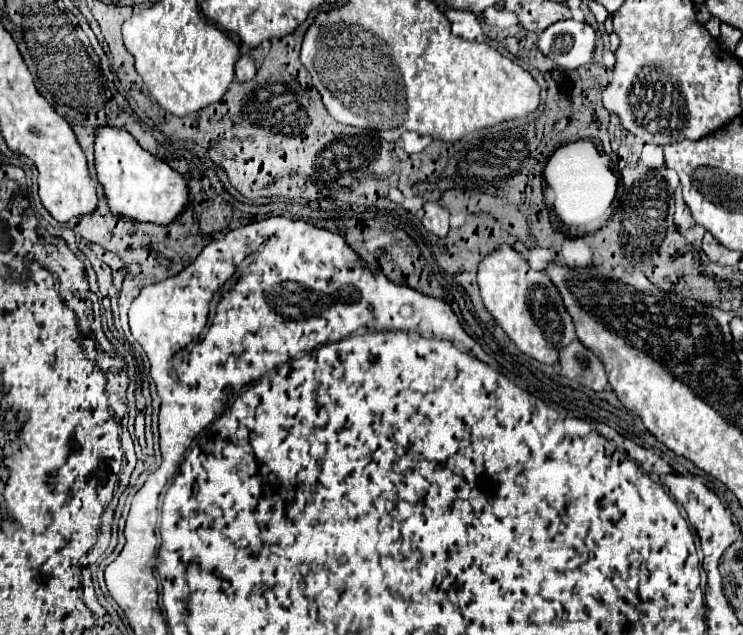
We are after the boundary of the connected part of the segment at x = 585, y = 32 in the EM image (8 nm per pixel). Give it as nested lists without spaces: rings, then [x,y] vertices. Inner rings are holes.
[[[576,20],[554,22],[538,38],[538,50],[566,70],[574,70],[574,64],[588,64],[594,46],[596,32]]]

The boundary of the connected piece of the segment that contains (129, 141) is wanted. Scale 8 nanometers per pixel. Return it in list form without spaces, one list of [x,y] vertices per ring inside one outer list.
[[[98,126],[94,130],[94,162],[98,182],[102,184],[108,206],[116,216],[124,216],[134,222],[170,224],[188,202],[186,180],[166,162],[148,154],[132,134],[122,128]]]

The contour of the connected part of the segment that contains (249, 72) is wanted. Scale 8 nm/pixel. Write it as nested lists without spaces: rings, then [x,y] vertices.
[[[240,56],[240,60],[236,62],[236,82],[248,82],[252,80],[256,74],[256,66],[248,56]]]

